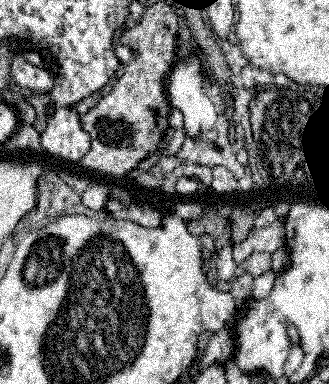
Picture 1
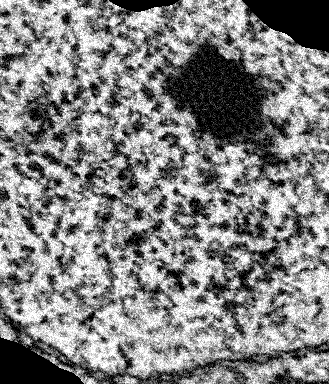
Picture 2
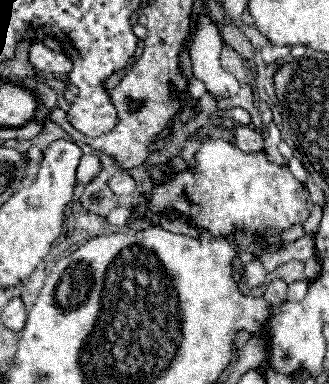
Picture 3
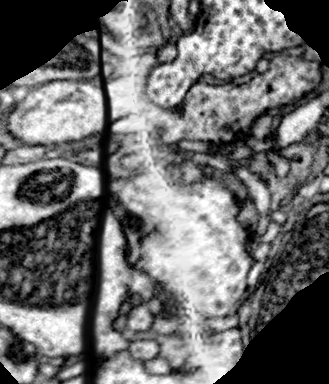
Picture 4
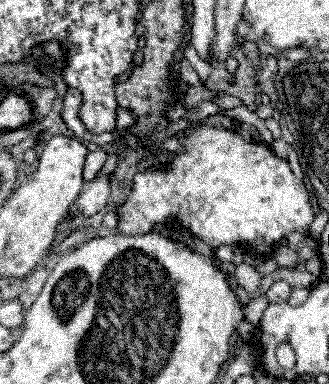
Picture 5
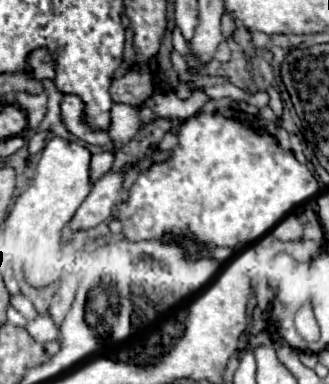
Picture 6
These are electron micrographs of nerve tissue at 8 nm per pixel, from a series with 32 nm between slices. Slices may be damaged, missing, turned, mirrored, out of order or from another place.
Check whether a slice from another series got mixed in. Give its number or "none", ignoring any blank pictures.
2

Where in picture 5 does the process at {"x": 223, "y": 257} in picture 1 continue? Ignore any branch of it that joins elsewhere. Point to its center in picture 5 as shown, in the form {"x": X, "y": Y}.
{"x": 249, "y": 278}

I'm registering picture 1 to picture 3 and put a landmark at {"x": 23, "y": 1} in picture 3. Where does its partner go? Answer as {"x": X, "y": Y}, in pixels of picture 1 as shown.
{"x": 8, "y": 12}

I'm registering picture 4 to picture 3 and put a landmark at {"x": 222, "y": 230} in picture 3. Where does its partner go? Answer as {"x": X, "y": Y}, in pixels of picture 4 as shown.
{"x": 158, "y": 267}

